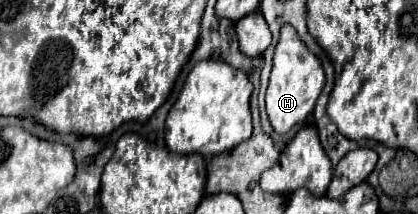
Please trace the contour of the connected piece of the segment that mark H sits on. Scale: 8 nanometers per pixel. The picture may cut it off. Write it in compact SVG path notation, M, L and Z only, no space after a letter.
M283 25L279 43L275 47L273 55L273 69L269 77L267 87L267 115L277 133L287 133L293 125L299 125L307 119L307 115L313 111L315 101L325 85L325 73L321 67L321 61L303 45L299 35L295 33L295 27Z

